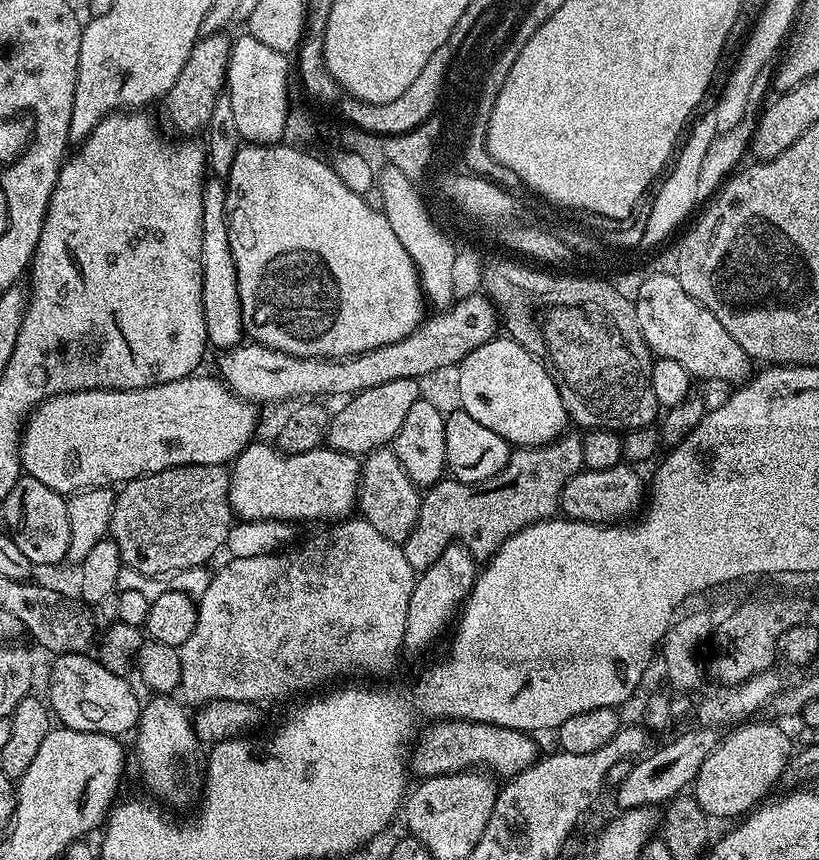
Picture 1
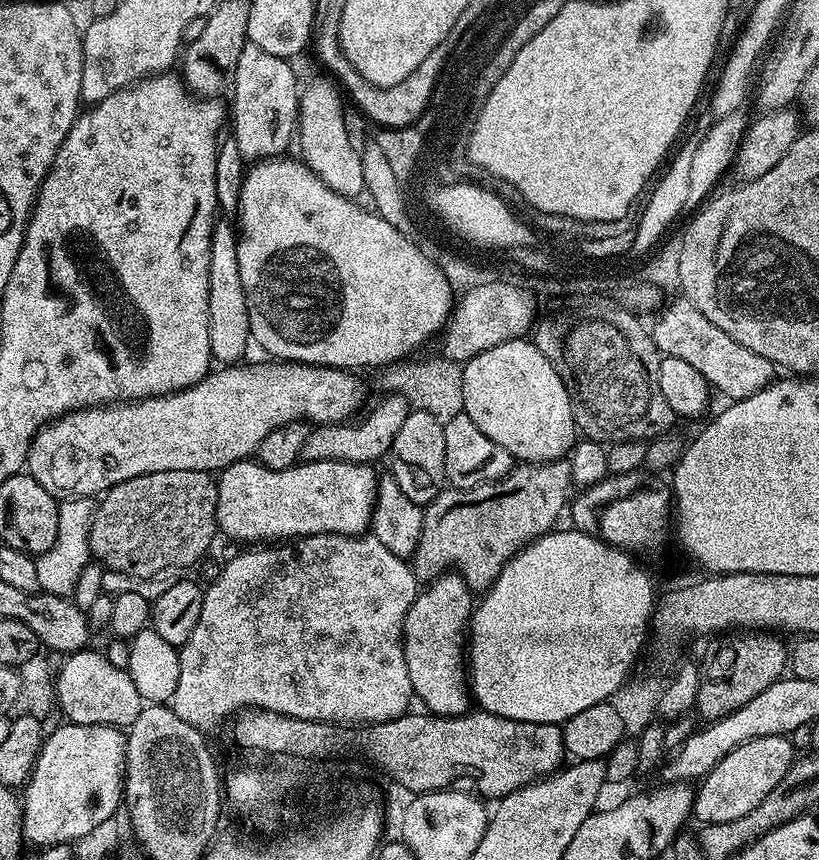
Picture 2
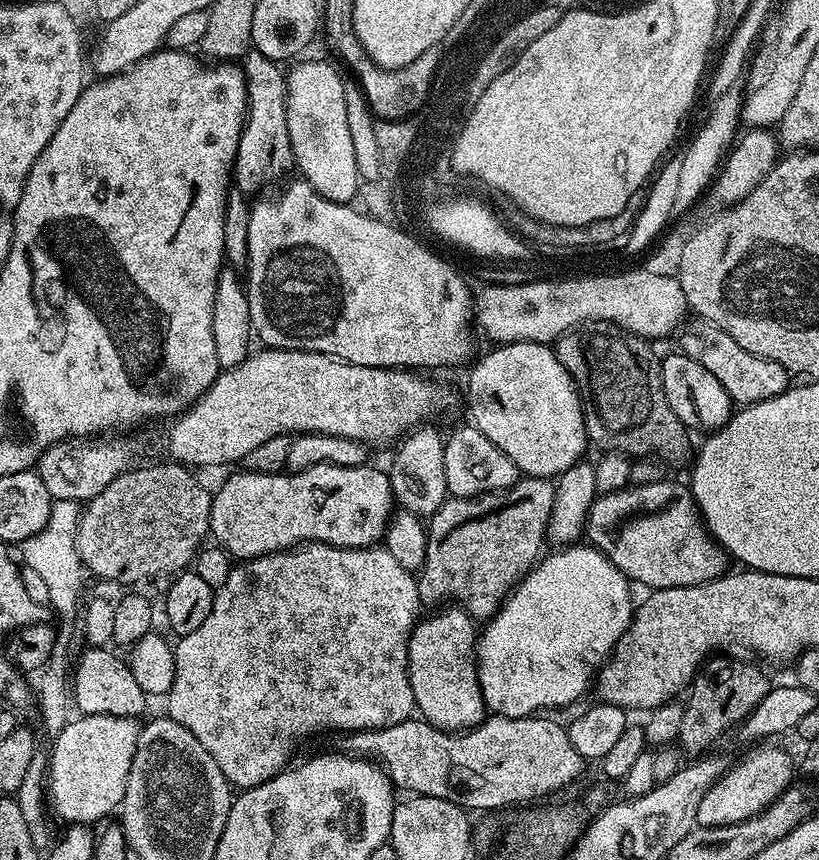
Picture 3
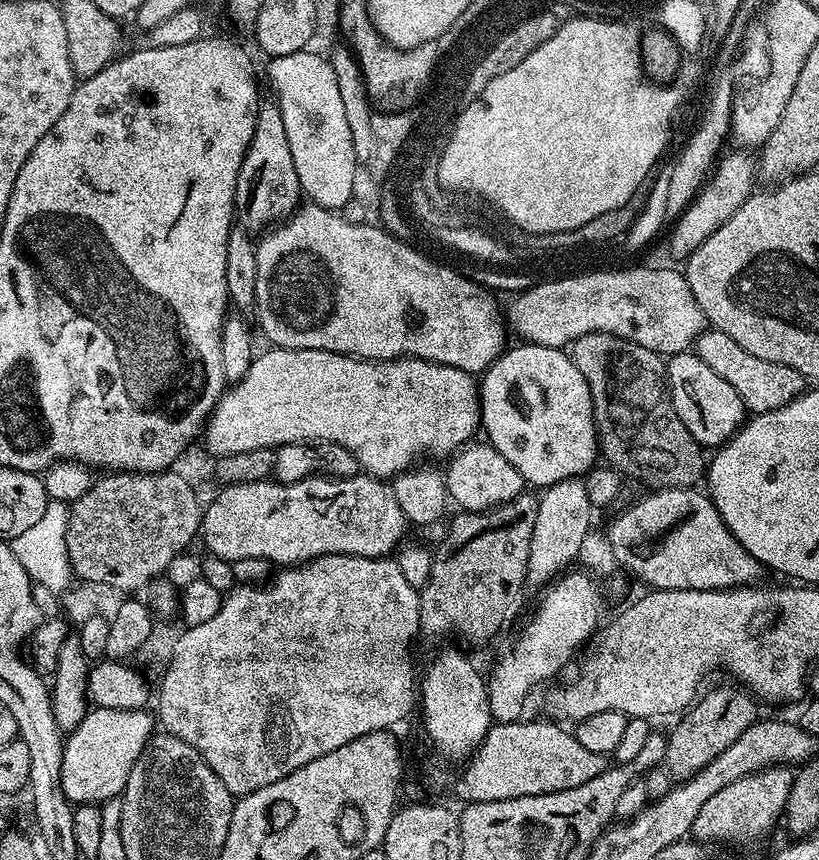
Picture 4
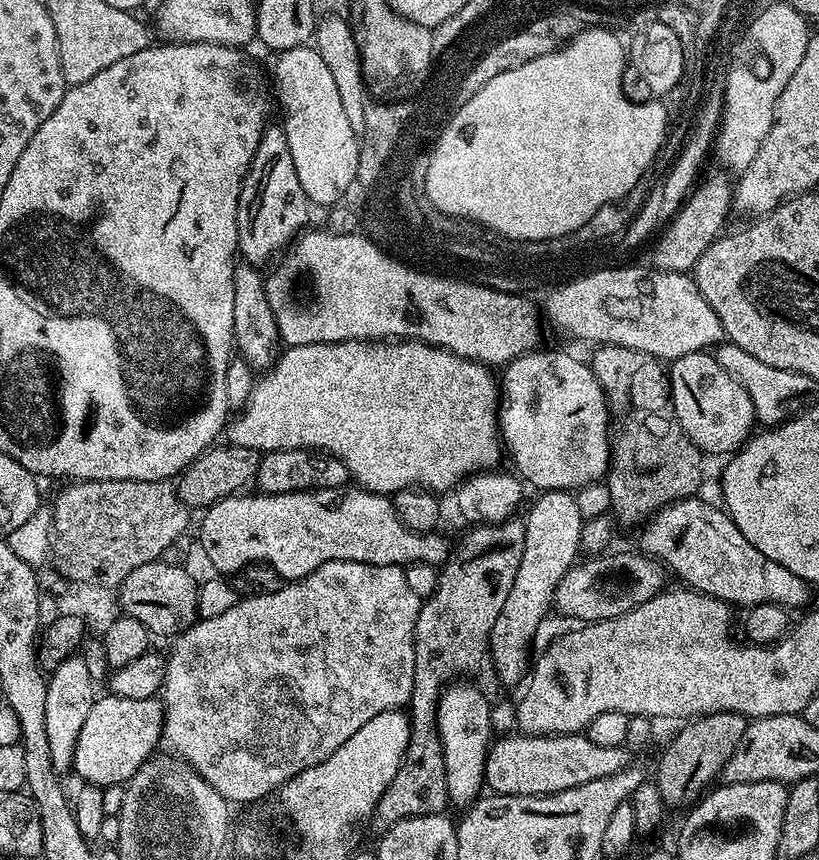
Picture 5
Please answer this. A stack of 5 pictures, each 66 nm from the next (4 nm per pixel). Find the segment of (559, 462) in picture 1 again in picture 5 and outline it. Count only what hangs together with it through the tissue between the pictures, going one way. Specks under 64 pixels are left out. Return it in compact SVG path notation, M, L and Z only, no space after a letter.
M513 518L503 520L501 524L482 524L473 527L459 541L455 541L448 560L439 569L440 577L434 594L430 594L421 603L420 613L416 619L414 630L414 690L406 705L406 715L410 726L410 742L406 746L406 754L400 763L398 774L394 774L394 782L382 794L371 823L376 823L380 830L393 828L406 818L419 816L438 816L449 807L446 788L446 765L443 761L442 738L438 730L438 708L440 696L447 685L457 678L464 678L480 663L485 663L489 655L488 643L490 630L494 630L494 621L506 603L510 589L514 587L514 574L518 574L518 562L522 562L522 546L524 545L524 520Z

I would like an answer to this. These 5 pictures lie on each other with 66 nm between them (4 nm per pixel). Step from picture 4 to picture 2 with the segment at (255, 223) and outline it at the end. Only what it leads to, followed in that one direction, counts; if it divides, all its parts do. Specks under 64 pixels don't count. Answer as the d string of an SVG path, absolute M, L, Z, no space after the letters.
M249 43L244 45L242 54L238 57L238 66L230 81L230 93L232 92L230 135L238 142L238 150L242 150L242 158L245 162L274 160L283 157L287 153L284 151L291 144L293 147L300 119L300 88L298 83L296 84L296 72L291 68L292 66L289 61L262 50L262 46L254 46Z

